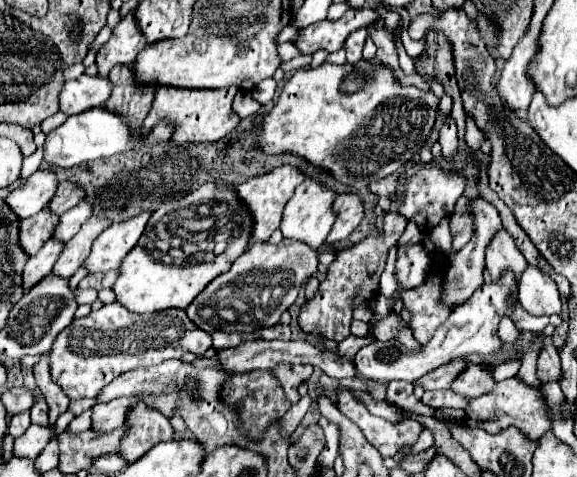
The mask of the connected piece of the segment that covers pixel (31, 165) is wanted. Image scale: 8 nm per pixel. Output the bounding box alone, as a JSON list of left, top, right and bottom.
[21,147,43,178]

